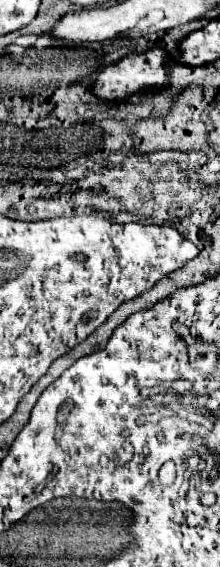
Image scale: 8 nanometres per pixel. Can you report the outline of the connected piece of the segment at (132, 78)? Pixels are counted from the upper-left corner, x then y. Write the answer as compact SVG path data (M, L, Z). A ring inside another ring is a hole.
M151 48L141 54L129 52L99 72L91 82L91 92L101 100L125 100L147 86L163 86L167 80L165 60L167 52L161 48Z

